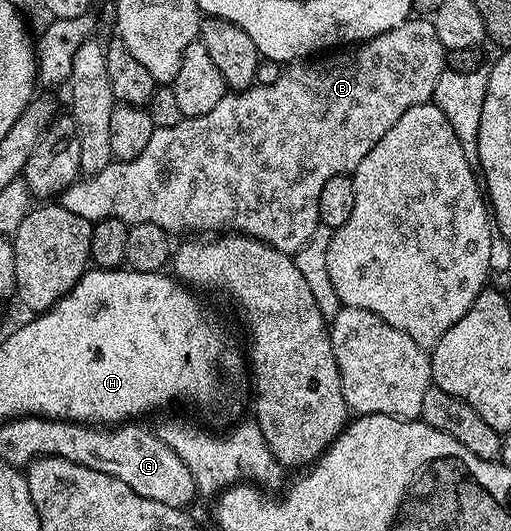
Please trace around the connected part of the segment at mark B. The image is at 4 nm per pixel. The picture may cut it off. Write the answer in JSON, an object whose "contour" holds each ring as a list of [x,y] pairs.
{"contour":[[[428,17],[409,18],[408,22],[403,23],[401,27],[390,29],[378,37],[374,37],[373,39],[353,46],[351,49],[345,51],[348,52],[346,52],[345,55],[338,56],[337,59],[324,59],[328,57],[320,57],[315,61],[297,61],[291,65],[285,66],[283,70],[281,70],[284,72],[282,72],[281,75],[273,81],[273,83],[262,84],[263,82],[261,82],[259,85],[250,86],[244,91],[225,93],[222,97],[222,101],[218,101],[218,105],[214,105],[214,109],[210,109],[210,113],[206,113],[202,117],[194,117],[193,119],[184,118],[182,122],[178,125],[174,125],[173,127],[157,127],[156,131],[150,137],[150,145],[146,145],[146,149],[142,149],[140,156],[136,159],[131,159],[130,161],[113,161],[106,165],[106,167],[100,172],[77,179],[75,183],[71,183],[71,185],[58,196],[59,206],[70,209],[70,213],[78,213],[78,217],[88,220],[91,224],[97,223],[100,219],[120,219],[122,222],[129,225],[133,223],[153,223],[169,233],[175,233],[175,231],[188,231],[184,233],[204,233],[200,231],[212,231],[208,233],[235,233],[238,235],[249,235],[252,239],[258,239],[261,243],[270,245],[279,251],[287,251],[289,253],[301,251],[306,245],[306,241],[310,241],[310,237],[314,235],[316,228],[320,226],[320,218],[318,217],[318,196],[322,193],[322,185],[326,185],[326,181],[330,181],[330,177],[352,175],[356,170],[356,166],[358,166],[362,161],[362,157],[366,157],[364,151],[370,153],[370,149],[374,149],[374,145],[378,145],[378,141],[382,141],[382,137],[386,137],[386,133],[390,133],[390,129],[394,125],[398,125],[398,121],[402,117],[402,113],[406,113],[406,109],[410,109],[414,105],[422,105],[423,103],[431,100],[432,94],[434,93],[434,85],[438,85],[438,77],[442,72],[444,72],[444,70],[446,70],[446,52],[444,46],[442,45],[442,41],[438,41],[438,33],[434,33],[434,25],[432,24],[431,18]]]}

